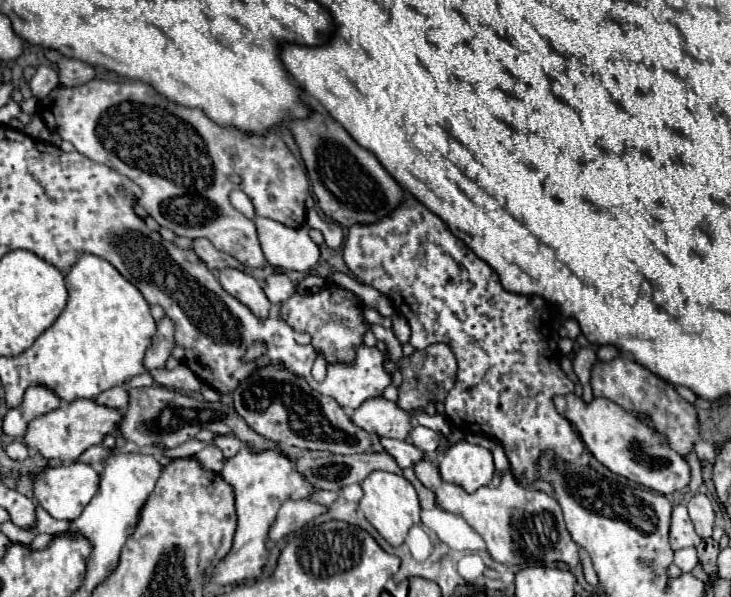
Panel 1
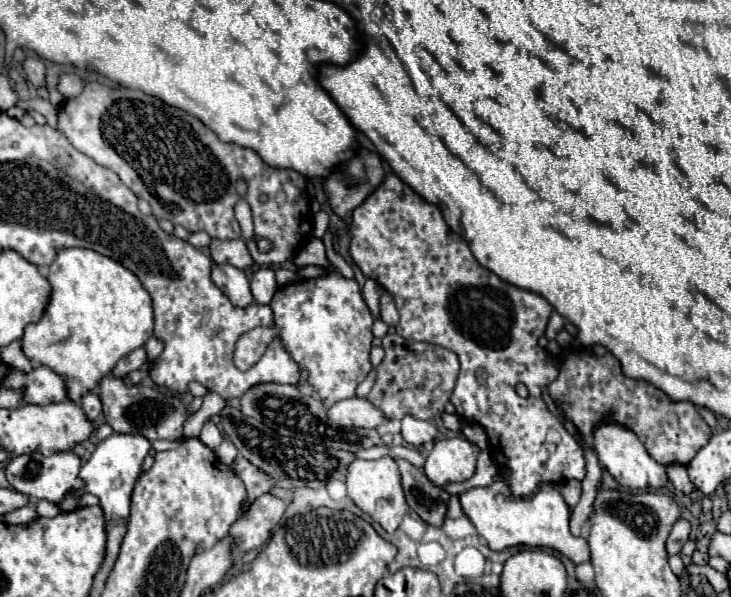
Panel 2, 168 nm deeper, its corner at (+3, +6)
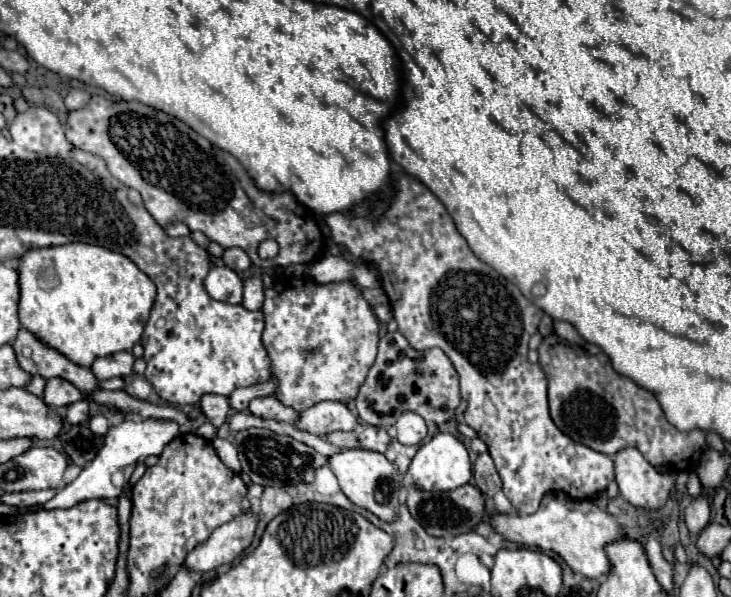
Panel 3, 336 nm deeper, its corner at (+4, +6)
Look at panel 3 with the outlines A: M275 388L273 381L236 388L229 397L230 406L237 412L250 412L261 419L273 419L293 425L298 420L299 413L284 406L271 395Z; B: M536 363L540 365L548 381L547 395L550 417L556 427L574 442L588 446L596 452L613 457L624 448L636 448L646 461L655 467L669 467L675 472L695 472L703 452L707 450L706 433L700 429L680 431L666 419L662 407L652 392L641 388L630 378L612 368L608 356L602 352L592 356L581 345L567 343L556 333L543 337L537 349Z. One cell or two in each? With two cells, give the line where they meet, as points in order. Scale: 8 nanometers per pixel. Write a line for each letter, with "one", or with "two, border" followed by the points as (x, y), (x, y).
A: two, border (270, 395), (265, 394), (254, 397), (247, 404), (249, 411)
B: one

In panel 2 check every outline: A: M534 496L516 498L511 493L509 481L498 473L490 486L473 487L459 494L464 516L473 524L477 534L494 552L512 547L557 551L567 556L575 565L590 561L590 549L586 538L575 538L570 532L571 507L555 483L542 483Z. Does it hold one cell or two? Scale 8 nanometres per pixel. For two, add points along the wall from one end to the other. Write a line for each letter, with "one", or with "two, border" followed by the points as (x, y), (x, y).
A: one

